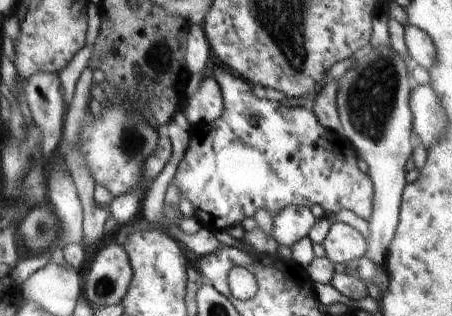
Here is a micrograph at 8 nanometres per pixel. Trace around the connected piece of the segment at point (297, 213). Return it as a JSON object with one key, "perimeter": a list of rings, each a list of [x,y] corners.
{"perimeter":[[[288,204],[272,215],[270,236],[281,246],[293,246],[301,238],[308,236],[316,218],[309,207]]]}

